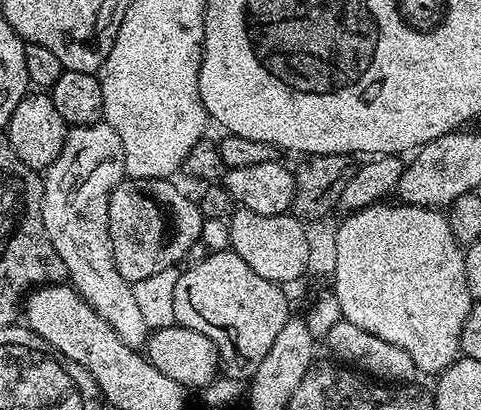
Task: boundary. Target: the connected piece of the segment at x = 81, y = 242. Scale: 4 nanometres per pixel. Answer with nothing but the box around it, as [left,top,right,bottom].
[42,121,148,349]

